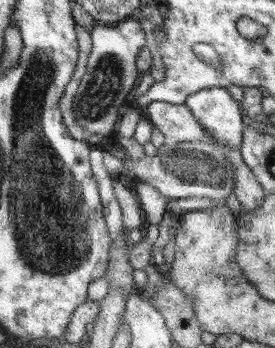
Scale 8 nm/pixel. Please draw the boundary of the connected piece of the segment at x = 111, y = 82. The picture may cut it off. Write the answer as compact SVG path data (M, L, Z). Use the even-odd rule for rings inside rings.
M138 16L113 27L95 24L91 30L93 48L88 63L89 71L80 84L74 103L75 121L79 127L89 130L91 134L107 137L107 134L115 130L115 122L119 118L117 110L125 102L125 98L128 98L129 90L133 90L137 84L137 60L147 44L141 21Z

